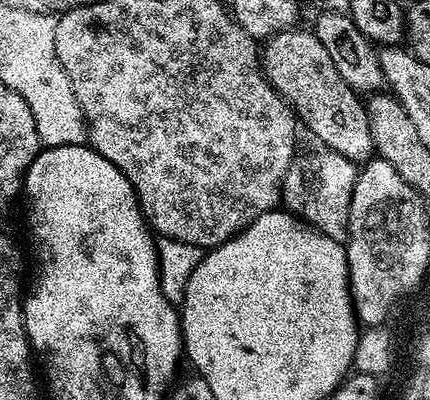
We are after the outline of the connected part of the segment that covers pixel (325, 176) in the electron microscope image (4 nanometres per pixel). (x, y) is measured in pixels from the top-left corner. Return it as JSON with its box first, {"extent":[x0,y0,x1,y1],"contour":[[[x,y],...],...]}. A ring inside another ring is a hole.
{"extent":[282,150,360,241],"contour":[[[322,150],[319,153],[314,160],[314,185],[306,188],[305,174],[298,166],[291,166],[286,172],[286,177],[282,179],[282,200],[289,211],[300,214],[305,223],[328,234],[328,238],[345,241],[350,234],[348,210],[360,168],[355,161],[344,158],[342,154],[329,150]]]}

